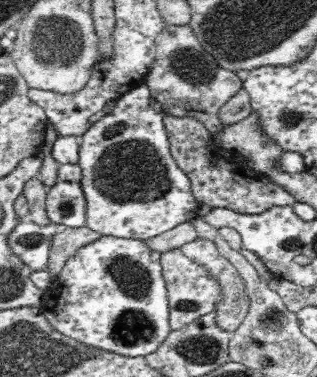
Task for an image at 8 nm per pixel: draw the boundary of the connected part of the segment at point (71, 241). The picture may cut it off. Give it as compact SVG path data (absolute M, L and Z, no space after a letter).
M87 226L79 228L64 227L64 230L54 237L53 248L50 253L50 263L47 270L50 272L52 279L54 280L63 270L67 259L78 252L79 248L95 243L95 240L101 238L102 235L99 232L94 232Z

